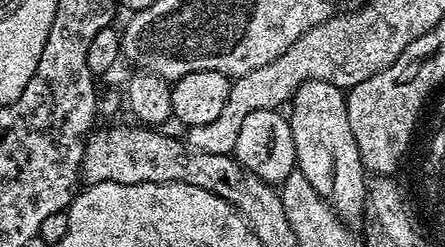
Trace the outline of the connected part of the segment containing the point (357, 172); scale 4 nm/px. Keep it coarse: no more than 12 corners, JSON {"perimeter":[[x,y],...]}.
{"perimeter":[[307,81],[287,119],[296,169],[341,221],[366,213],[345,90]]}

